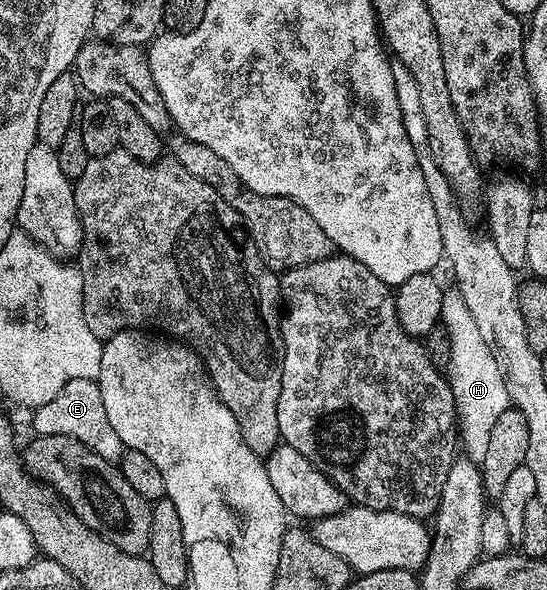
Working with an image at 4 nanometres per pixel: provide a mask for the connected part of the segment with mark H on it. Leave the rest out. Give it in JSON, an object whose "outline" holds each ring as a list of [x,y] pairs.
{"outline":[[[457,289],[447,290],[442,296],[441,326],[448,329],[448,337],[452,341],[448,382],[454,390],[454,404],[458,410],[460,447],[465,458],[478,465],[488,449],[492,429],[496,429],[496,421],[500,421],[500,413],[511,410],[510,391],[506,387],[506,376],[502,374],[500,365],[496,365],[496,357],[492,357],[492,349],[484,345],[480,328]]]}

